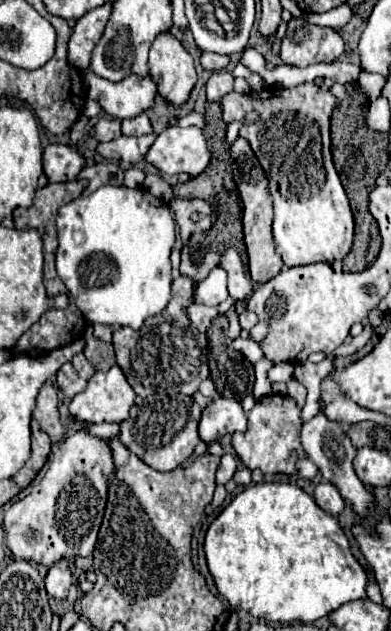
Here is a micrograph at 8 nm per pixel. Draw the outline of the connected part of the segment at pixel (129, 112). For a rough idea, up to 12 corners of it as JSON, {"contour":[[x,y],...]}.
{"contour":[[85,71],[89,99],[117,119],[151,109],[157,83],[129,75],[111,83]]}

